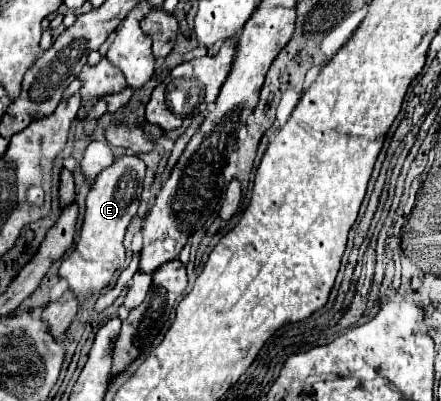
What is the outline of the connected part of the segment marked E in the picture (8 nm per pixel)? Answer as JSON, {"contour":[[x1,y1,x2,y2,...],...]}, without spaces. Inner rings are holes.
{"contour":[[133,154,119,156,113,162,113,166,105,168,95,178,93,188,87,194,87,210,79,242,59,266,59,278,69,282,69,290,75,296,101,292,103,288,109,286,109,280,115,274,115,270,123,266,125,262,123,236,127,224,137,212,139,198,143,192,143,178,145,178,145,162]]}

